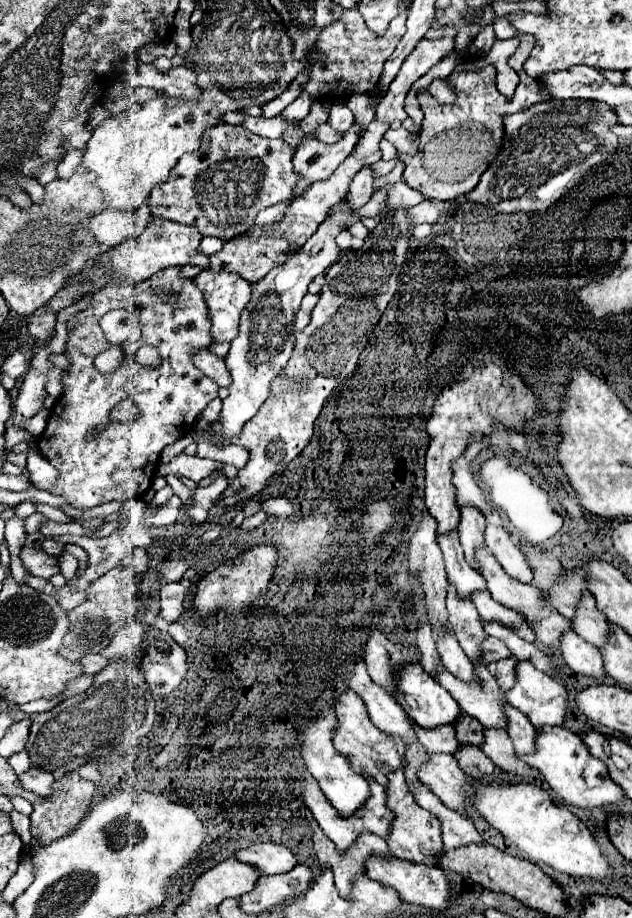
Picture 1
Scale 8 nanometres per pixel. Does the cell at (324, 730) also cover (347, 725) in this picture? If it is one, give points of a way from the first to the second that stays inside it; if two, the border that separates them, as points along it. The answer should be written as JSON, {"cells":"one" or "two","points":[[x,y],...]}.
{"cells":"two","points":[[335,711],[338,725],[335,731],[333,743],[336,747],[336,750],[342,756],[345,756],[345,759],[349,760],[349,766]]}

